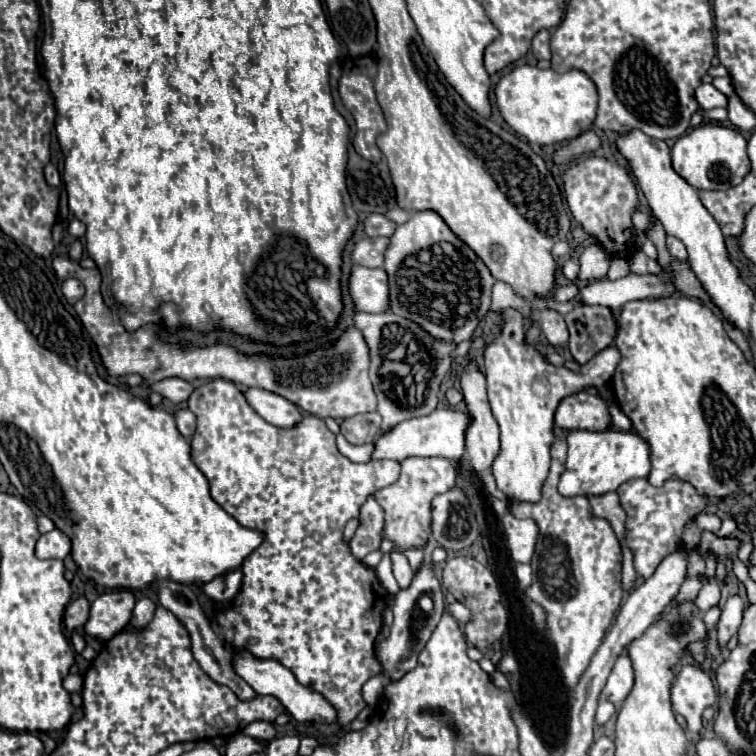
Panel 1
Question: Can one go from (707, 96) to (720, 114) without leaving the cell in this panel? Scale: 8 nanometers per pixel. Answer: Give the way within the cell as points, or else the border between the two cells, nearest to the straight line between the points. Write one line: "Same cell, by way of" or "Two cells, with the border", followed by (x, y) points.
Two cells, with the border (700, 107), (703, 108), (703, 110), (707, 111), (720, 107), (726, 108)

